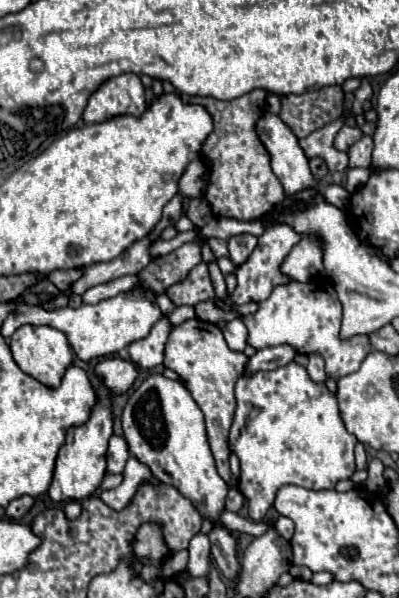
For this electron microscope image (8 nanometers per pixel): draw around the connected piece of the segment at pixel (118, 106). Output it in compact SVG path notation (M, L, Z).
M120 74L116 78L106 80L88 100L88 106L84 110L84 122L86 124L98 124L104 120L110 120L114 116L142 116L146 112L146 98L144 98L144 86L136 74Z

